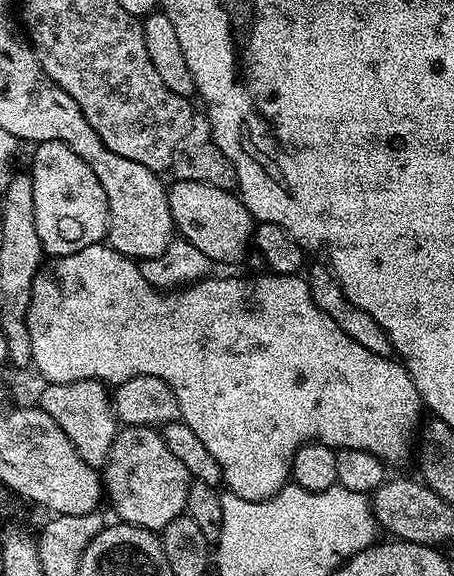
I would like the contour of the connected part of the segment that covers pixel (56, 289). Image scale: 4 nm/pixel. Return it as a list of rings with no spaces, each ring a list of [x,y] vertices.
[[[101,242],[94,246],[86,246],[86,250],[78,250],[69,256],[57,256],[49,259],[47,263],[40,269],[40,273],[34,278],[32,283],[32,297],[30,298],[30,310],[28,311],[28,329],[30,330],[30,346],[32,347],[32,364],[45,377],[43,378],[50,384],[65,384],[66,382],[74,382],[75,380],[100,380],[106,386],[115,386],[126,382],[135,376],[153,376],[154,378],[162,378],[162,382],[166,382],[166,386],[170,386],[170,390],[174,390],[174,398],[178,398],[178,410],[180,411],[180,420],[190,426],[190,430],[194,430],[194,434],[198,434],[198,439],[202,442],[202,446],[206,446],[206,450],[210,450],[210,454],[214,454],[214,458],[220,464],[223,483],[226,485],[227,491],[232,492],[235,496],[246,496],[249,498],[267,498],[276,495],[277,491],[284,487],[286,478],[292,475],[292,463],[294,462],[294,454],[299,450],[301,444],[325,444],[334,449],[349,448],[350,450],[366,450],[370,454],[377,456],[379,460],[383,460],[385,465],[400,464],[408,455],[414,452],[414,437],[417,435],[418,429],[422,424],[422,401],[418,390],[414,386],[414,382],[410,378],[410,374],[404,369],[399,359],[379,356],[370,350],[366,350],[366,346],[358,346],[358,342],[354,342],[348,337],[338,326],[338,322],[334,322],[334,318],[330,318],[330,314],[326,314],[316,305],[314,298],[310,298],[310,290],[308,289],[308,281],[303,275],[293,274],[291,276],[282,276],[279,274],[256,274],[250,279],[243,280],[240,276],[220,276],[217,280],[213,278],[205,278],[197,280],[195,284],[189,284],[181,287],[179,290],[161,290],[150,286],[150,282],[146,282],[146,278],[142,278],[140,266],[131,256],[124,256],[118,250],[114,250],[107,243]]]

